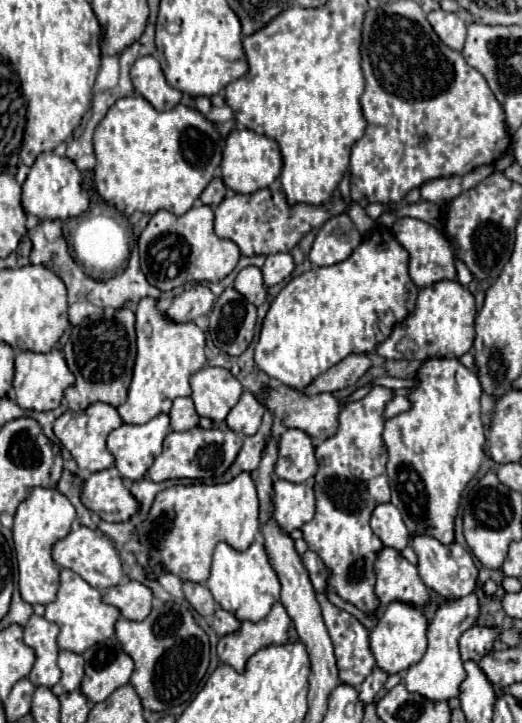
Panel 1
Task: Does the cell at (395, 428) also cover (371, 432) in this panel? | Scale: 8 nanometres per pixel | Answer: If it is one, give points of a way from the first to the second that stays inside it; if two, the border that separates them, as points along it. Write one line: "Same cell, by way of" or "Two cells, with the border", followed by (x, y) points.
Two cells, with the border (387, 419), (384, 426), (383, 439), (389, 454), (387, 473), (391, 488), (391, 503)

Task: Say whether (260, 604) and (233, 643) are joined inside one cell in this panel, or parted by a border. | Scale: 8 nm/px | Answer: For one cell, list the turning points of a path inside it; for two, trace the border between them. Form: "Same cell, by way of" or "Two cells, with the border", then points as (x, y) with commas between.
Two cells, with the border (241, 623), (260, 622), (260, 620), (268, 616), (272, 606), (280, 601)

